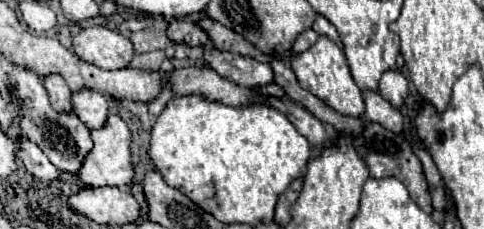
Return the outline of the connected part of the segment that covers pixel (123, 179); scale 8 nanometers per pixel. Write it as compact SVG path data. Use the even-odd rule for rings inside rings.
M109 115L107 123L101 129L91 131L91 139L93 139L93 149L89 151L89 155L81 165L81 171L77 173L79 181L89 187L131 185L131 179L133 179L133 165L131 165L131 151L129 151L131 135L125 121L119 115Z

